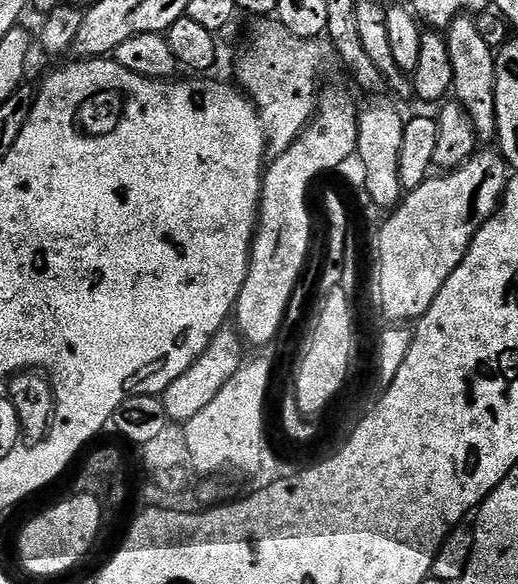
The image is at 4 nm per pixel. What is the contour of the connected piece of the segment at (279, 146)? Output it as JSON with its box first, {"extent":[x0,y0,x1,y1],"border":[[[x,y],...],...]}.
{"extent":[236,18,334,158],"border":[[[260,18],[255,21],[252,28],[252,41],[236,68],[239,87],[245,96],[251,100],[264,127],[266,152],[269,157],[275,158],[286,154],[293,142],[299,138],[305,128],[312,123],[312,117],[318,111],[318,93],[320,88],[320,75],[334,62],[332,42],[328,38],[304,40],[295,37],[276,18]]]}

